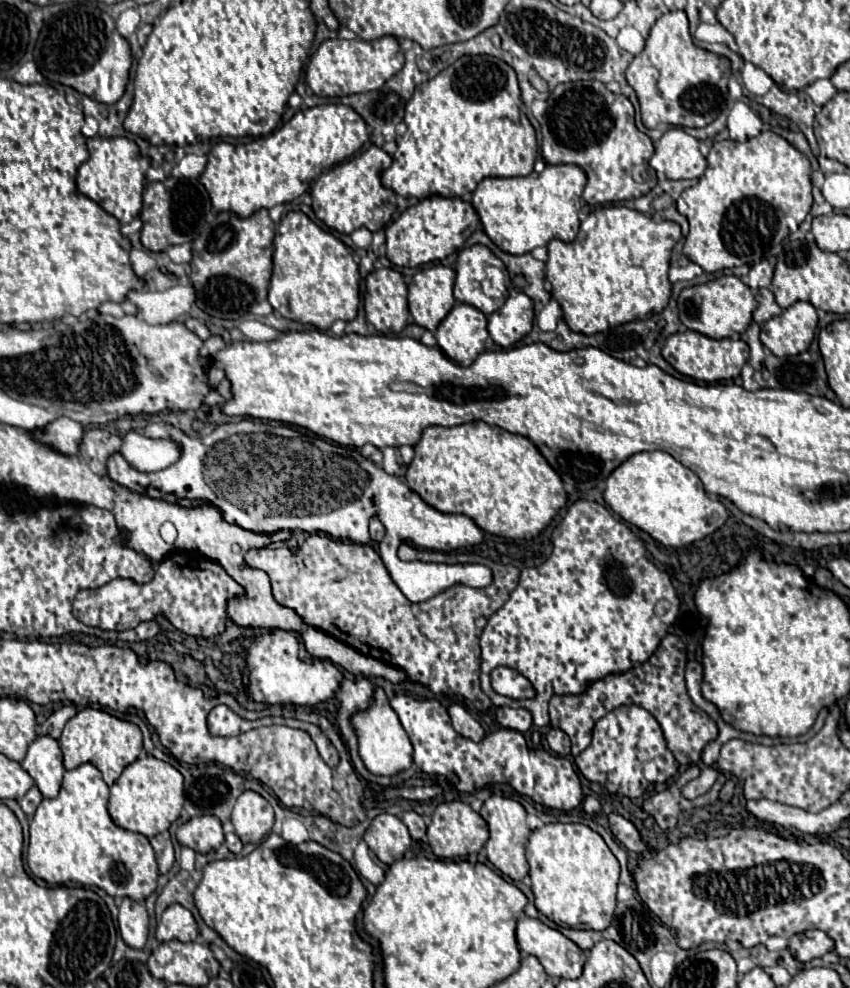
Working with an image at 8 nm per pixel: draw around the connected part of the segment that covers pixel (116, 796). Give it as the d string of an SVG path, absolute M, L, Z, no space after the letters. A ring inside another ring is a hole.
M152 755L138 757L132 765L128 765L116 783L110 787L108 813L116 825L142 833L146 837L154 837L166 831L182 811L184 803L184 777L170 763L164 763Z

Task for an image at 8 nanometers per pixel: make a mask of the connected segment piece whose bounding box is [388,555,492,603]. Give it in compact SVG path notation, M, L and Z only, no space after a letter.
M396 555L396 567L392 565L390 575L394 579L394 583L400 587L400 591L412 601L412 603L420 603L420 601L428 601L432 599L436 593L442 593L446 587L452 587L454 583L462 583L474 589L482 589L488 587L492 583L492 571L484 565L446 565L446 563L424 563L424 561L400 561Z

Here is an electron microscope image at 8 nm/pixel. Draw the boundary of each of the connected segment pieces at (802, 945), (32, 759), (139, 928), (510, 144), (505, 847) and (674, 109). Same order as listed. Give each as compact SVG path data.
M806 931L806 933L794 935L788 941L788 949L798 961L806 963L806 961L812 961L814 957L822 957L824 953L834 951L834 941L824 931Z
M50 735L36 737L36 741L28 747L22 767L36 781L44 797L58 795L62 785L62 775L66 769L62 765L62 751L56 739L52 739Z
M128 897L120 903L120 935L126 945L134 949L142 949L148 939L148 913L142 903L132 901Z
M466 55L460 57L456 63L452 63L450 67L446 67L444 71L440 71L434 79L422 83L416 87L412 99L406 105L406 115L404 115L404 123L408 127L408 131L398 137L398 149L394 153L394 161L392 165L382 173L382 183L384 187L394 189L398 195L402 197L410 197L410 199L422 199L428 195L442 195L442 197L464 197L466 193L472 193L476 189L476 185L486 179L486 177L520 177L520 175L530 175L534 169L534 159L538 153L538 143L536 143L536 131L532 127L532 123L528 121L524 107L522 107L522 97L520 97L520 87L518 87L518 79L516 79L516 71L504 63L502 59L490 57L490 55Z
M492 795L484 801L480 815L484 817L484 821L490 827L490 839L486 843L486 851L488 851L488 859L508 877L512 879L522 879L528 873L528 861L524 857L524 847L526 841L530 837L530 829L526 825L526 809L508 797L502 795Z
M672 11L654 23L646 47L628 65L626 79L638 95L642 123L648 129L658 125L706 127L726 107L730 73L726 57L694 45L686 13Z

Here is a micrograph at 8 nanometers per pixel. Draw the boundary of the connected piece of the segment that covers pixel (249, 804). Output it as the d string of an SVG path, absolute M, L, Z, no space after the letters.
M244 791L232 809L232 825L242 843L260 843L274 825L274 811L262 795Z

